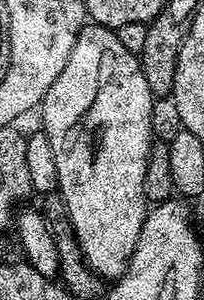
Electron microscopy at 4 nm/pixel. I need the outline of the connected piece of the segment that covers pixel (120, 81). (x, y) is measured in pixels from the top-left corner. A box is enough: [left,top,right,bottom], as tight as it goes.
[39,23,155,279]

